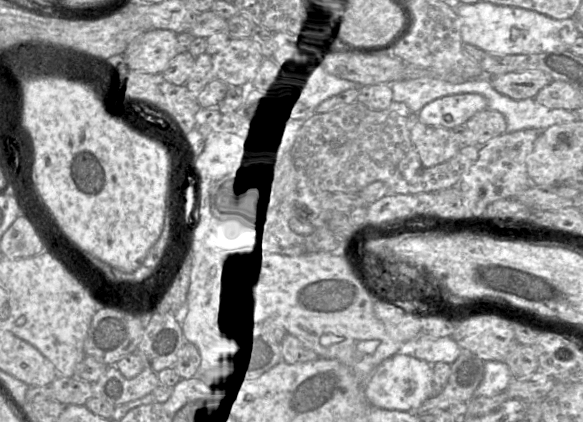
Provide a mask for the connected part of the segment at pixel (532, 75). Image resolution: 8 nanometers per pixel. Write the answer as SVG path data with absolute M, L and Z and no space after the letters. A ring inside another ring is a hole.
M538 69L487 77L496 91L516 100L535 98L538 92L552 81L545 72Z

